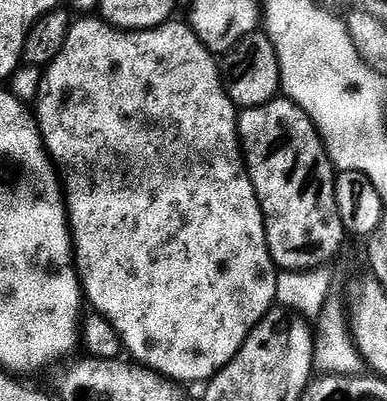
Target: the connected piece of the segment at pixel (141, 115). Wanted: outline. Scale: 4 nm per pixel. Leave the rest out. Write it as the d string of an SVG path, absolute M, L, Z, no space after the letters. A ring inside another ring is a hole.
M79 17L74 20L69 29L69 37L65 37L65 49L57 53L57 57L52 63L48 63L43 71L43 80L39 90L37 100L37 118L39 120L39 132L43 135L43 145L47 148L47 154L51 157L51 162L55 164L60 176L61 186L65 192L65 202L67 204L67 222L71 224L71 242L73 244L73 258L75 270L79 272L79 282L88 304L95 306L94 310L107 319L109 325L113 327L120 337L122 346L126 354L136 363L156 371L158 375L166 375L167 378L175 380L180 385L187 383L199 383L209 381L222 367L229 365L233 357L241 349L241 345L249 337L249 333L258 325L268 311L276 306L277 283L280 272L275 263L271 260L271 254L267 248L267 230L263 224L263 214L257 201L257 193L253 189L251 179L247 176L247 164L243 162L243 148L239 142L239 121L237 118L237 108L223 88L223 76L220 64L216 56L208 51L206 45L195 36L186 22L175 23L168 21L159 27L149 27L146 31L124 31L118 27L112 27L110 23L99 17Z

